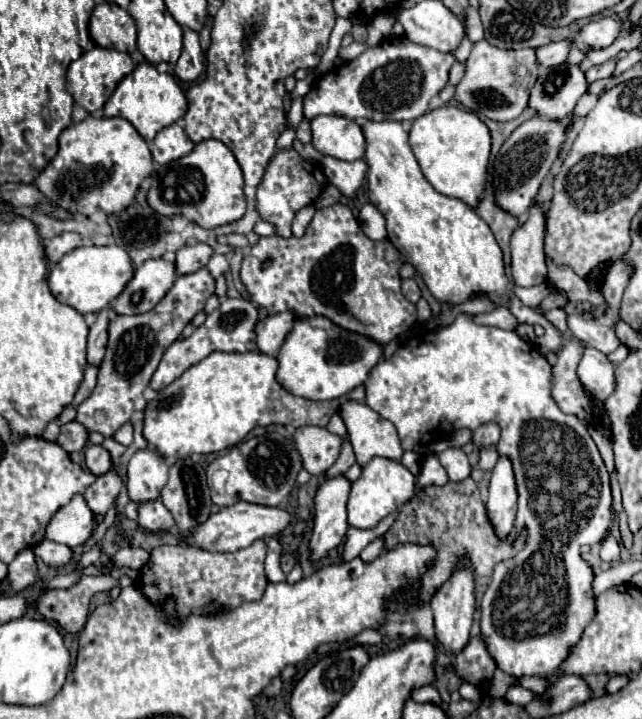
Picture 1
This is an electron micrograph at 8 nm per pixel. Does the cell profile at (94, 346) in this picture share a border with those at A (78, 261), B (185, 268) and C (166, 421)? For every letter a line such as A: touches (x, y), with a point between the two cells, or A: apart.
A: touches (101, 310)
B: apart
C: apart

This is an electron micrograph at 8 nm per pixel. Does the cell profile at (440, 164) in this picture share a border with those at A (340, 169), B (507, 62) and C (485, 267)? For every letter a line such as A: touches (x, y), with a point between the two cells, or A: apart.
A: apart
B: touches (471, 111)
C: touches (426, 178)

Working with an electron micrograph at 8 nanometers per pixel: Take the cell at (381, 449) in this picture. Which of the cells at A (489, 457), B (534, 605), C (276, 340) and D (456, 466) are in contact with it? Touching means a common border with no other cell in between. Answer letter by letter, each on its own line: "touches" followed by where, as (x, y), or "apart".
A: apart
B: touches (386, 420)
C: apart
D: apart

